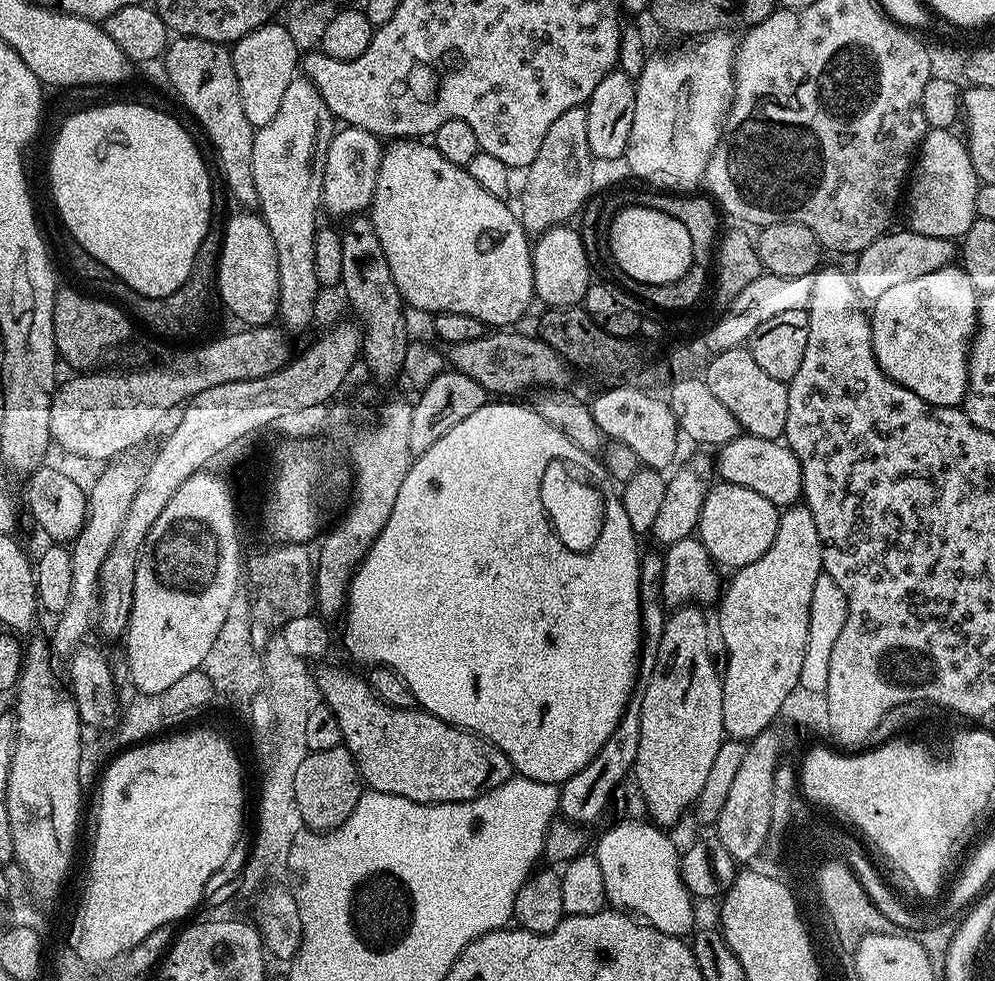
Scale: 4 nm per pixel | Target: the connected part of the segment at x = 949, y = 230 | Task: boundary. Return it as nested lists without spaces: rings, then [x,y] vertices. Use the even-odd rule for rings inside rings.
[[[929,129],[920,143],[906,192],[909,229],[931,237],[962,238],[977,217],[974,200],[979,185],[967,143],[949,129]]]

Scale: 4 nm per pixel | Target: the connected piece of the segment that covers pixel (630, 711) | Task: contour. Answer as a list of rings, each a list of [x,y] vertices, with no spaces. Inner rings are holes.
[[[633,698],[629,700],[628,707],[625,708],[614,734],[594,754],[594,758],[578,774],[574,774],[569,780],[559,785],[560,807],[559,815],[563,819],[577,826],[587,826],[592,824],[608,808],[608,803],[612,800],[612,795],[616,792],[616,787],[624,780],[624,775],[631,773],[636,766],[638,758],[638,738],[642,734],[642,718],[640,717],[640,701]]]

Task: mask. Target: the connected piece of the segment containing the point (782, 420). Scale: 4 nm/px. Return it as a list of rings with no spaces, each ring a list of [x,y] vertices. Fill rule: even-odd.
[[[747,347],[731,348],[722,354],[712,357],[702,372],[710,394],[734,414],[741,429],[749,436],[779,441],[786,430],[786,406],[788,405],[788,385],[778,378],[762,371],[762,366],[754,362]]]

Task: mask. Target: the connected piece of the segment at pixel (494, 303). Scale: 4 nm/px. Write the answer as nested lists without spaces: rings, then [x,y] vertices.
[[[420,138],[389,143],[380,160],[370,219],[405,305],[429,314],[470,314],[496,330],[522,319],[536,295],[532,250],[519,215],[508,206],[486,194],[467,168],[446,162],[431,143]]]

